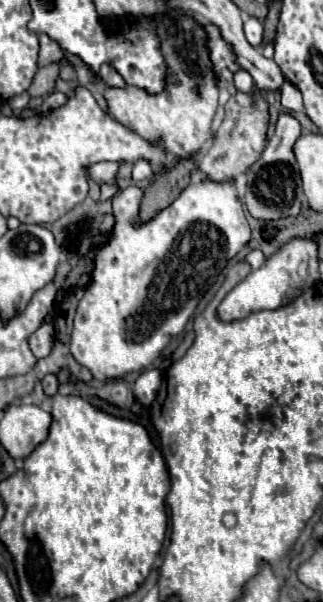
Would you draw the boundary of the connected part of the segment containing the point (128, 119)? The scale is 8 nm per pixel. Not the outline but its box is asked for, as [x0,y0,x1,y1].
[104,16,218,160]

